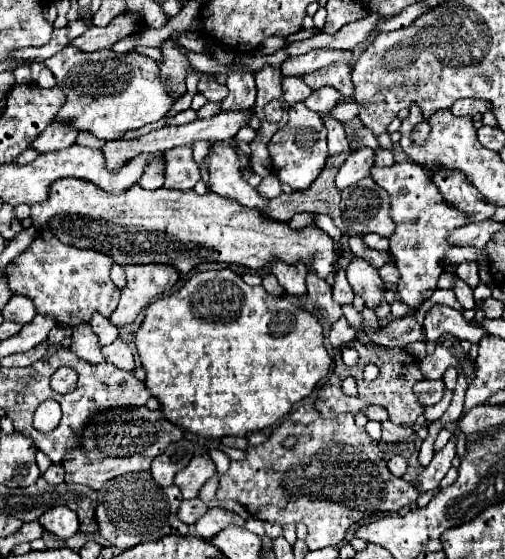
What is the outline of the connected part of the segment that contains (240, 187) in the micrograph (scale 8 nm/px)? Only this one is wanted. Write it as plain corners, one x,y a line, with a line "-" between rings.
214,141
208,153
208,189
220,197
234,199
248,209
264,209
268,199
260,197
254,187
250,187
240,173
240,157
222,141

